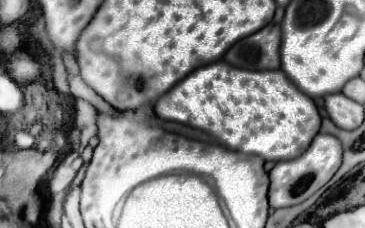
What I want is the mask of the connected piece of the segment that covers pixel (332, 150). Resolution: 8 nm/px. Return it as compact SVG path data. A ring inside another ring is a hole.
M318 133L312 145L306 149L306 153L302 153L292 161L280 161L270 171L270 191L268 191L270 207L280 209L280 207L292 207L306 201L310 195L314 195L322 185L326 185L332 179L340 163L342 163L340 141L334 135Z

